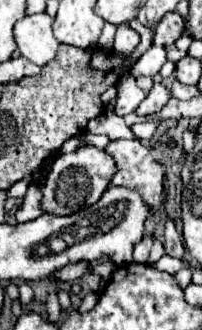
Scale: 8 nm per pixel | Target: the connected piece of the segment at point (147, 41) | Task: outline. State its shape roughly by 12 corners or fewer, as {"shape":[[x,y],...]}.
{"shape":[[138,19],[132,27],[140,33],[142,41],[134,53],[138,59],[150,45],[154,31],[144,27]]}

